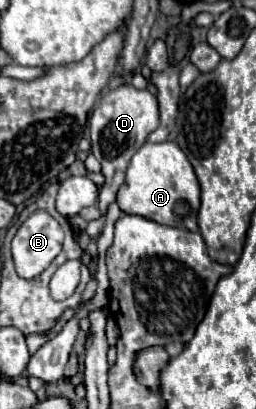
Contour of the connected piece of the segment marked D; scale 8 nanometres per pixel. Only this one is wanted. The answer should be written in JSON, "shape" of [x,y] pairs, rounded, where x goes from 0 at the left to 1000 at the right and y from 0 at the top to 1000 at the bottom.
{"shape":[[[465,208],[434,222],[418,222],[348,296],[355,311],[355,374],[379,384],[379,394],[395,399],[402,428],[410,428],[410,452],[387,467],[387,511],[395,511],[395,535],[379,540],[348,540],[332,570],[355,584],[379,584],[402,565],[410,550],[410,521],[434,491],[449,491],[449,477],[465,467],[465,457],[488,443],[488,418],[496,418],[496,399],[512,394],[512,379],[574,345],[574,330],[590,320],[605,320],[621,311],[621,257],[613,257],[613,237],[590,232],[574,218],[543,222],[520,208]]]}

